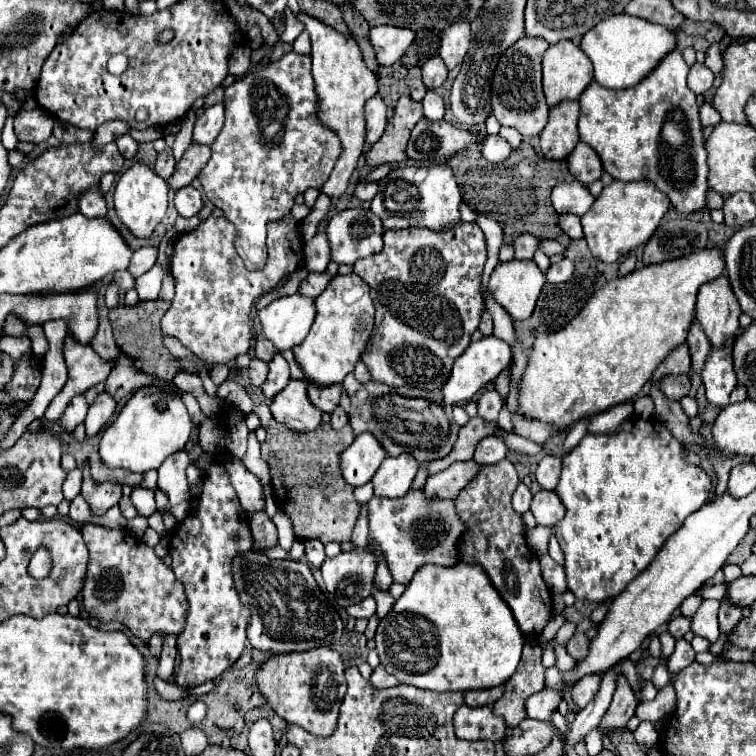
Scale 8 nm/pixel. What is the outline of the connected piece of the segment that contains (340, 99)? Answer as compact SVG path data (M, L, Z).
M298 13L296 19L304 23L306 31L312 39L312 75L316 81L316 95L320 107L320 119L330 129L334 129L342 141L342 155L332 171L332 177L326 181L326 195L340 197L346 189L346 183L358 163L358 157L364 151L364 103L378 93L378 79L368 69L362 49L352 33L344 35L334 27L310 17L306 13Z

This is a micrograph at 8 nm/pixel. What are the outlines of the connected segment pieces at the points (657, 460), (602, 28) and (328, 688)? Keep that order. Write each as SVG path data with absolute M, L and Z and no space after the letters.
M636 415L628 417L616 435L588 433L562 461L562 477L556 487L566 507L566 517L554 527L558 543L564 551L564 567L568 589L578 601L592 601L592 589L602 589L602 603L616 599L628 583L640 575L666 539L676 533L688 515L708 501L710 477L702 467L688 465L682 459L684 445L656 419L644 421Z
M626 13L612 15L606 21L600 21L596 27L584 33L580 41L580 49L594 63L594 81L608 89L624 89L636 85L674 47L676 39L672 31Z
M318 647L304 653L270 655L258 665L254 683L268 705L288 723L298 725L318 737L328 737L336 729L338 709L346 695L344 663L338 651L330 647Z

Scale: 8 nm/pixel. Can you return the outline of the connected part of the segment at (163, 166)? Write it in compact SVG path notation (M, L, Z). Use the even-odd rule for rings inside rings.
M166 147L162 153L158 153L154 171L156 171L162 179L168 179L168 177L174 173L174 155L172 155L172 149L170 149L170 147Z

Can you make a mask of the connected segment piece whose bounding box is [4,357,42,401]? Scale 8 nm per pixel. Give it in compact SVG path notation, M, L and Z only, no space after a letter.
M28 357L20 363L20 367L16 367L12 381L4 387L14 401L30 401L40 385L40 369L30 369L28 365Z

